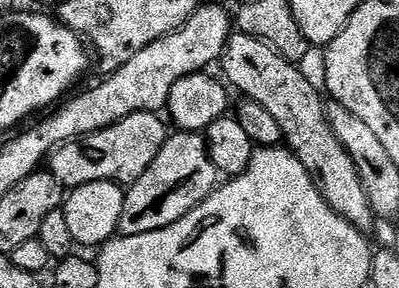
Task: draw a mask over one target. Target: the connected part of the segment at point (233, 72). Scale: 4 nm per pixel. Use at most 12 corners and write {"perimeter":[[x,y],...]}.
{"perimeter":[[238,32],[222,77],[281,124],[329,208],[377,222],[314,84]]}

